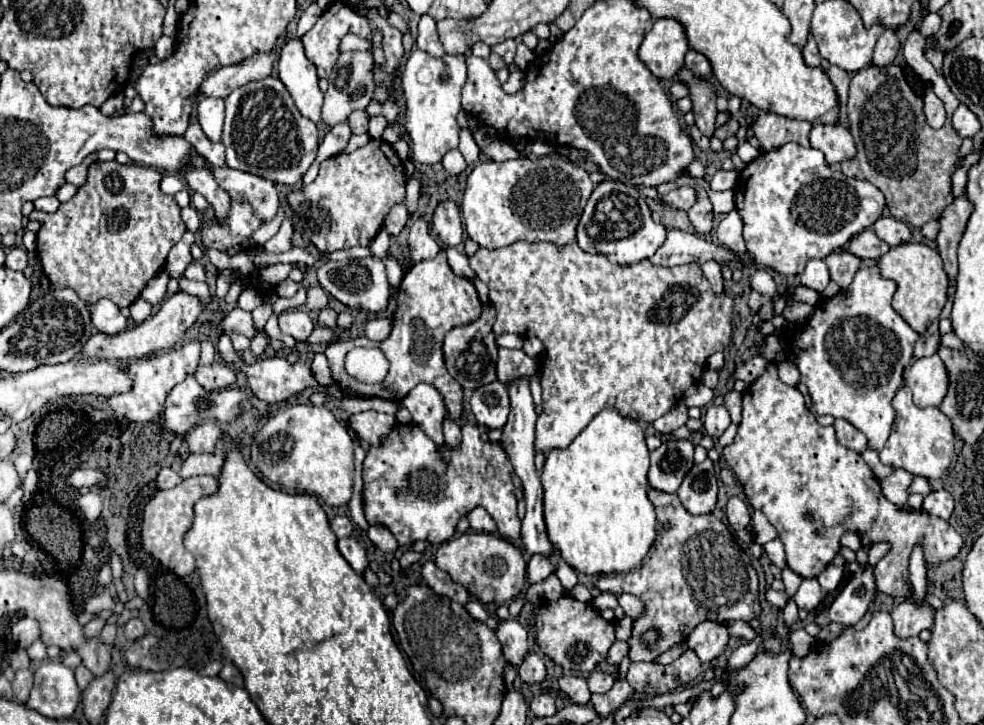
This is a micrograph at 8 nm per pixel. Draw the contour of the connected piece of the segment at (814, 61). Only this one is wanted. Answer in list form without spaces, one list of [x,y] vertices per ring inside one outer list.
[[[812,34],[808,36],[808,42],[806,46],[802,48],[802,54],[804,54],[804,60],[808,66],[820,66],[820,54],[818,54],[818,46],[816,46],[816,40],[812,38]]]

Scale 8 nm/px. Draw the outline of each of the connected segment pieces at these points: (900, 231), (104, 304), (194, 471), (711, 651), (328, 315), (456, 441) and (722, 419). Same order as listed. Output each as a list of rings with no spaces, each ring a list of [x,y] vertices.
[[[892,216],[888,218],[878,218],[874,222],[874,232],[878,238],[882,238],[884,242],[888,242],[890,246],[898,246],[898,244],[904,244],[912,238],[912,232],[908,228],[906,222],[902,220],[896,220]]]
[[[102,298],[94,304],[88,306],[90,308],[90,320],[92,320],[92,326],[98,330],[98,332],[104,332],[104,334],[118,334],[122,330],[126,330],[126,318],[120,314],[118,306],[114,302],[110,302],[108,298]]]
[[[220,442],[214,454],[188,454],[186,460],[182,462],[178,474],[182,478],[190,478],[190,476],[198,476],[198,474],[218,476],[222,464],[224,464],[224,446]]]
[[[700,622],[700,626],[696,626],[692,630],[692,634],[686,638],[686,642],[688,642],[690,650],[696,650],[698,658],[702,662],[712,662],[726,650],[728,638],[730,636],[728,636],[728,630],[724,624]]]
[[[322,308],[318,314],[318,324],[326,326],[326,328],[336,328],[336,318],[338,318],[338,314],[332,308]]]
[[[446,418],[444,420],[444,440],[446,444],[452,448],[452,450],[458,450],[460,448],[460,424],[452,418]]]
[[[708,406],[706,410],[706,416],[704,416],[704,428],[706,428],[706,434],[712,436],[712,438],[720,438],[722,432],[730,426],[730,414],[724,406]]]

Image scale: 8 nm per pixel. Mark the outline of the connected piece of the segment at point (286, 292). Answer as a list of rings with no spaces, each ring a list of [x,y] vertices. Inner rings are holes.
[[[286,278],[276,290],[278,290],[278,296],[284,296],[284,298],[292,298],[292,294],[296,294],[298,290],[302,288],[302,282],[294,282],[290,278]]]

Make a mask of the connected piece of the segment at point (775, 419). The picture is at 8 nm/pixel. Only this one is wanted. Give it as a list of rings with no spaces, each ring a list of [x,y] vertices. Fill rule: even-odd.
[[[770,362],[760,378],[756,378],[742,394],[742,422],[738,426],[736,438],[732,444],[724,448],[724,460],[728,468],[736,474],[742,490],[746,494],[748,504],[754,510],[762,510],[762,514],[778,528],[780,540],[784,544],[788,568],[794,570],[802,578],[818,578],[832,558],[840,550],[840,536],[846,530],[858,532],[864,544],[874,544],[878,540],[892,542],[892,550],[874,566],[876,588],[906,598],[910,594],[908,588],[908,558],[916,542],[924,544],[924,558],[928,564],[938,564],[942,560],[950,560],[956,556],[960,546],[964,544],[960,534],[942,518],[924,514],[924,512],[904,512],[890,504],[878,484],[874,472],[866,466],[860,454],[840,446],[836,442],[836,434],[832,426],[820,426],[816,416],[806,408],[804,396],[798,388],[786,386],[778,378],[776,364]],[[804,512],[812,512],[814,520],[806,520]]]

